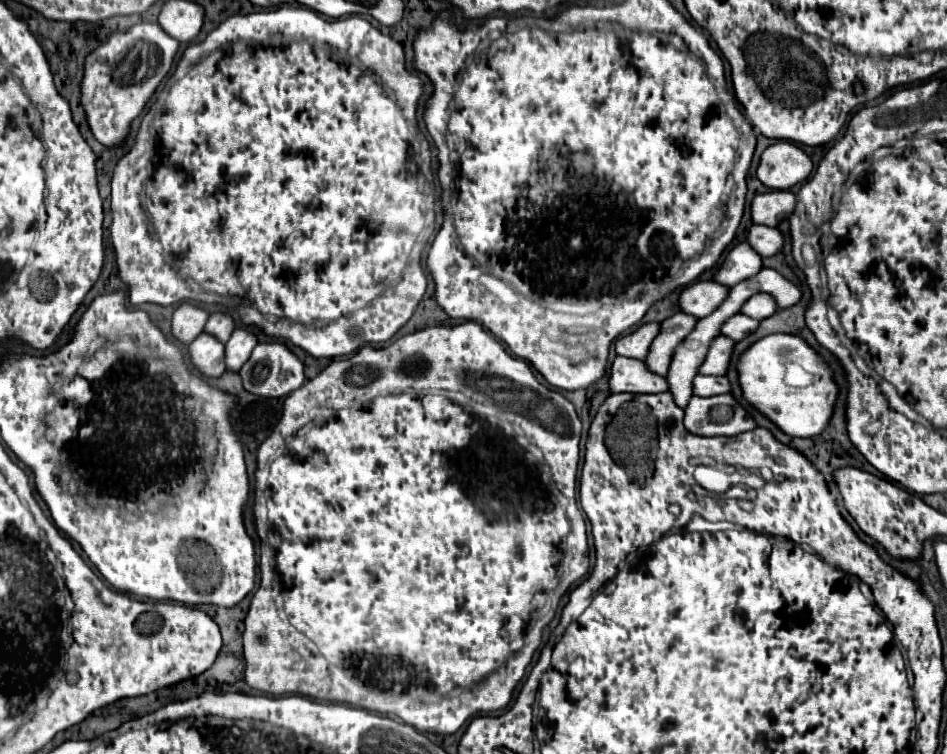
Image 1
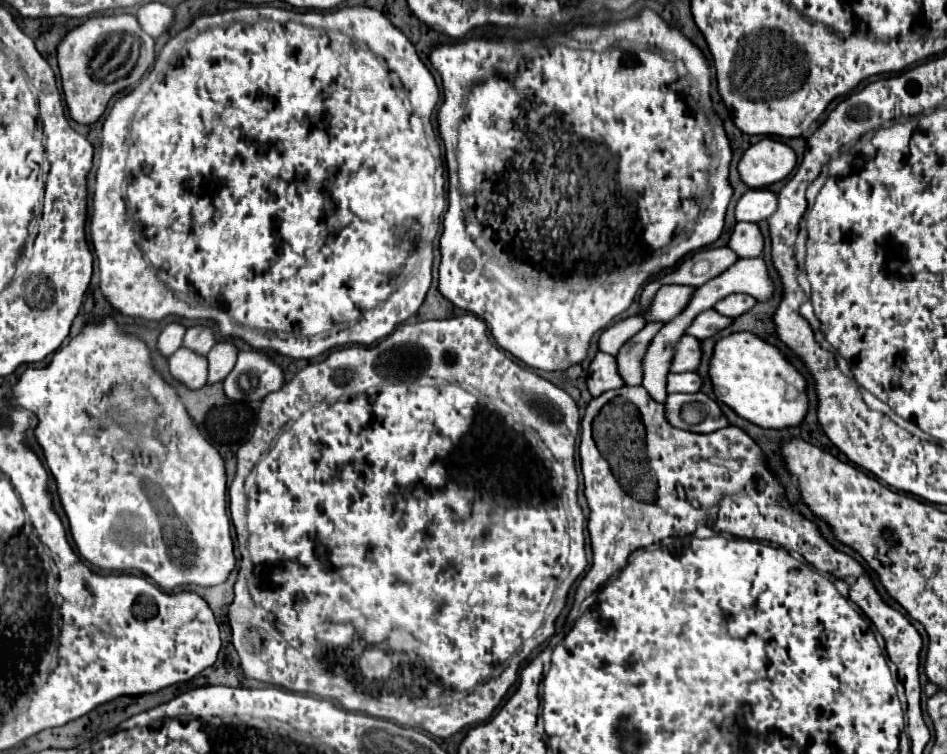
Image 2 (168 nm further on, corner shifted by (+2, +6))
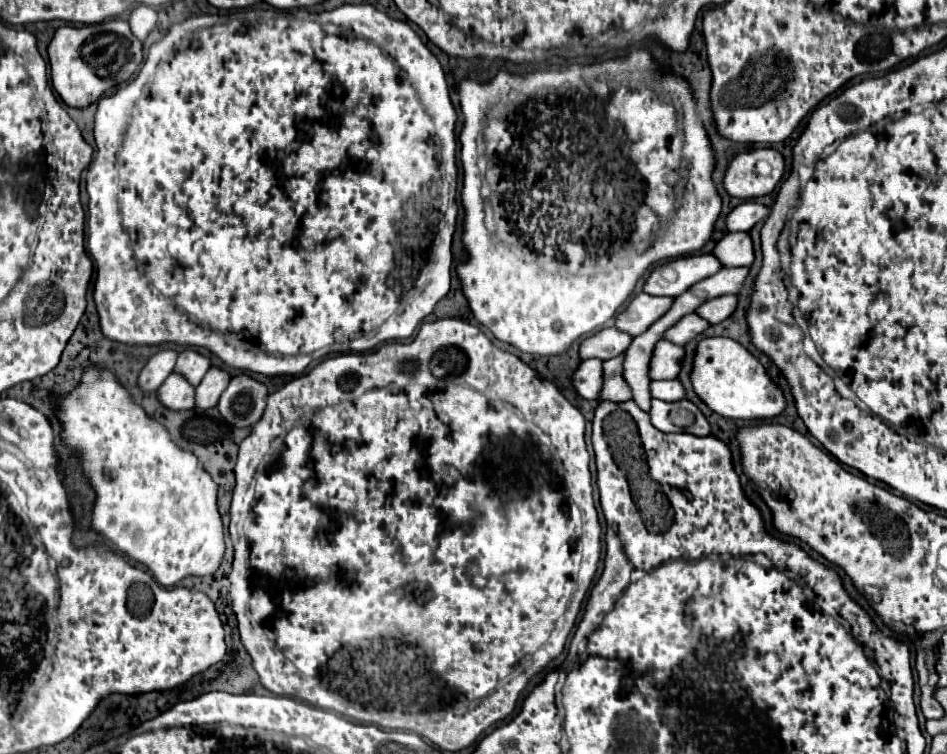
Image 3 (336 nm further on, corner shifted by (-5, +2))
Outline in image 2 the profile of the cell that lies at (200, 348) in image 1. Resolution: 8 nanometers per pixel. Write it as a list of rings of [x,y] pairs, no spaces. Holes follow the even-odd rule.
[[[182,346],[170,356],[170,372],[188,388],[202,388],[208,380],[208,360],[206,356],[192,354],[192,350],[184,350]]]

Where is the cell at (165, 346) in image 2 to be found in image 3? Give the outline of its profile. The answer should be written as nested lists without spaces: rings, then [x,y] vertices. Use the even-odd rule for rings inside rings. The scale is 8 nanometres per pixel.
[[[159,350],[157,354],[153,354],[145,364],[145,368],[141,370],[137,378],[137,386],[143,392],[155,392],[163,384],[163,380],[173,372],[175,360],[177,360],[177,352],[173,350]]]

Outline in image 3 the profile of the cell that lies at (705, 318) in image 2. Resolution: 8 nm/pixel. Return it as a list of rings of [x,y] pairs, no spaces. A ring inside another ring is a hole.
[[[687,314],[675,326],[671,326],[663,334],[663,338],[677,344],[677,346],[685,346],[689,340],[693,340],[697,334],[701,334],[707,328],[709,328],[709,324],[703,318],[699,318],[697,314]]]

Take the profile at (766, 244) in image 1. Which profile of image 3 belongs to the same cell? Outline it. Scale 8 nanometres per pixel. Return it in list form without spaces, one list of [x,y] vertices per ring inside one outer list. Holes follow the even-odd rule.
[[[731,232],[721,238],[713,248],[723,268],[739,268],[753,264],[753,242],[747,232]]]

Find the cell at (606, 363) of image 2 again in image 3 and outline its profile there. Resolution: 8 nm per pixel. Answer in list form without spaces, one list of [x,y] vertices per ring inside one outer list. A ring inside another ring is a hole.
[[[583,360],[579,368],[571,376],[571,384],[575,392],[585,398],[585,400],[597,400],[601,386],[603,386],[603,376],[601,376],[601,360]]]

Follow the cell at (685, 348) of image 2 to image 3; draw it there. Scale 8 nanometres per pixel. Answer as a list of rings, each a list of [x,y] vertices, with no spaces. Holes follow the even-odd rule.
[[[667,340],[655,344],[655,350],[651,354],[651,366],[649,366],[651,380],[675,380],[681,370],[679,366],[681,358],[683,358],[681,346],[675,346]]]

